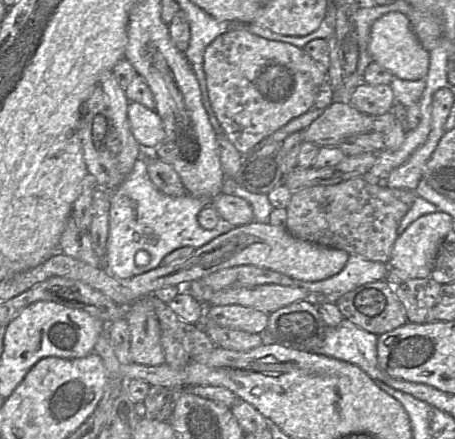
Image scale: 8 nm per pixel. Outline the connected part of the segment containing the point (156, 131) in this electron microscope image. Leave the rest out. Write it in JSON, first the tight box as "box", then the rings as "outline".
{"box":[127,101,165,151],"outline":[[[132,101],[128,104],[127,115],[132,133],[141,149],[153,151],[165,135],[162,120],[156,110]]]}

